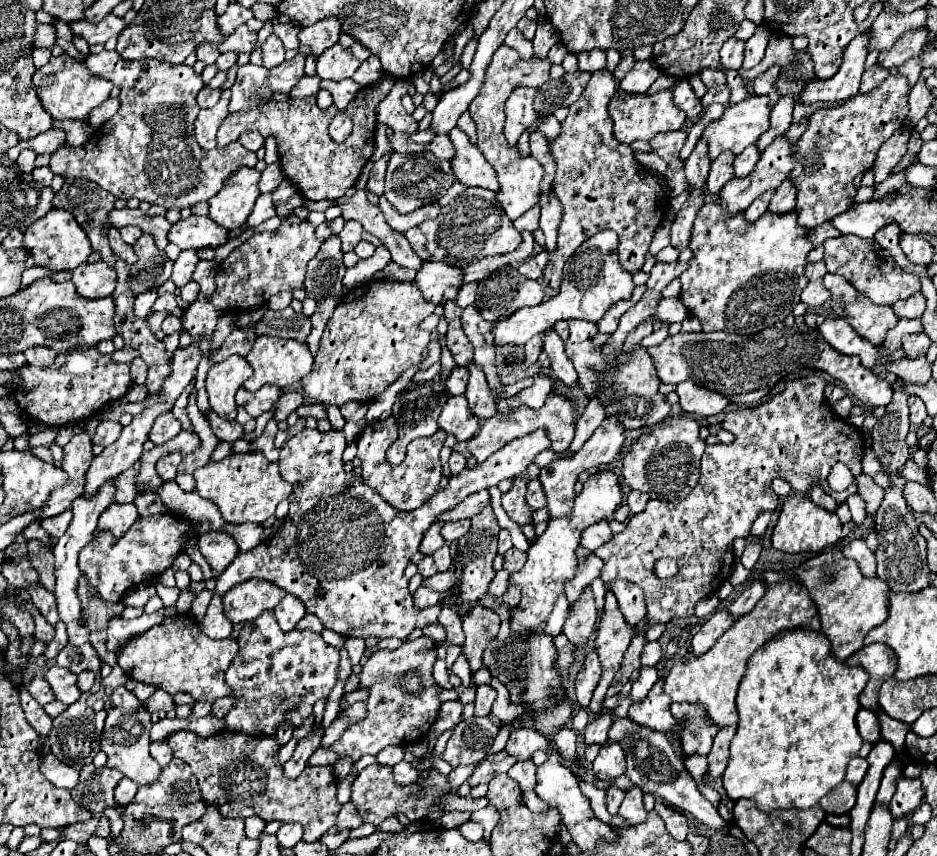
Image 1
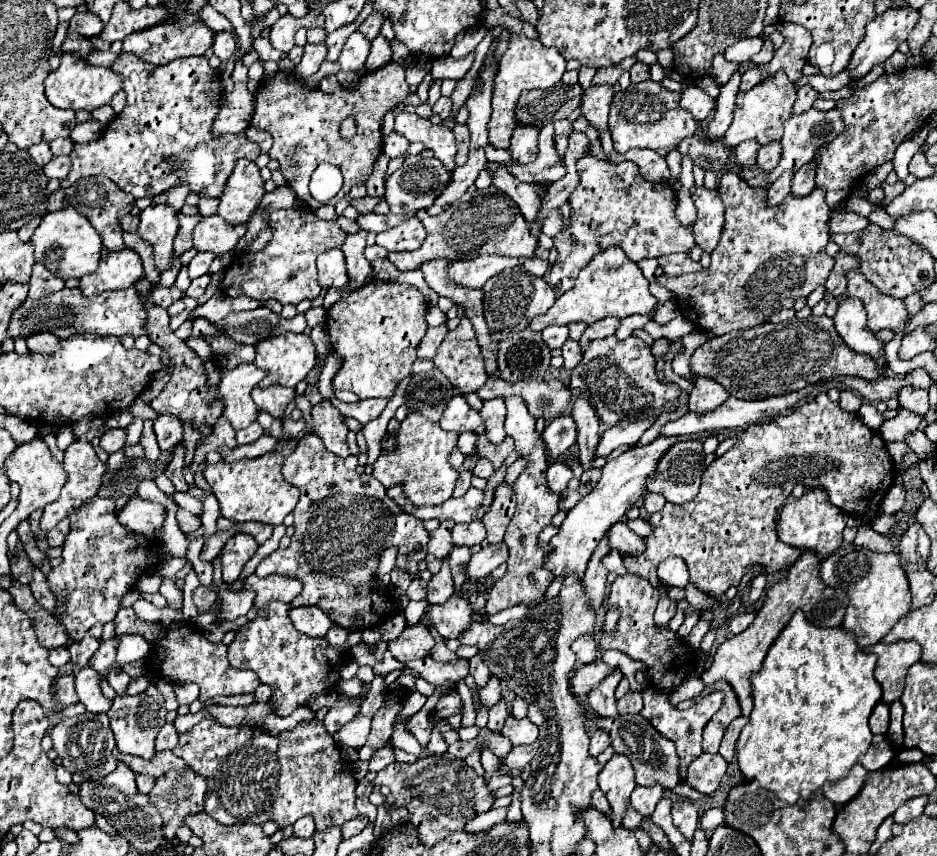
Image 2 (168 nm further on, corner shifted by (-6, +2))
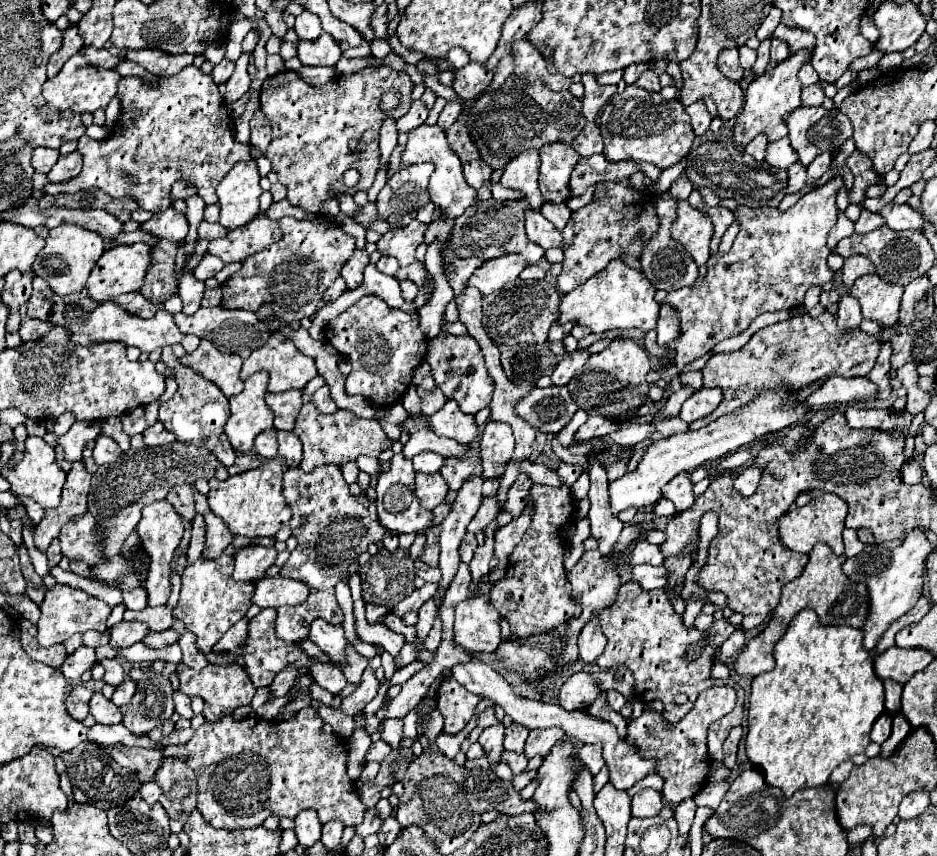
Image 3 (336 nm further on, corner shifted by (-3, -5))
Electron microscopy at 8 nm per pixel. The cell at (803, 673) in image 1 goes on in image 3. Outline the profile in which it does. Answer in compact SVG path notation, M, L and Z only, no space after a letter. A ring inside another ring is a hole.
M805 609L793 617L785 635L775 643L773 657L775 667L757 675L751 685L745 749L747 759L765 773L765 783L791 797L799 789L825 785L835 767L865 751L871 741L871 727L885 711L883 681L873 671L873 653L863 649L861 629L821 625L813 609Z

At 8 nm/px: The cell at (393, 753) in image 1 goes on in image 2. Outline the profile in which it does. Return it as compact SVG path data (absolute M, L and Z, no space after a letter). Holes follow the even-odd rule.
M380 748L380 750L376 750L374 756L370 758L368 770L370 770L372 774L376 774L376 772L384 770L384 768L386 768L388 764L392 764L392 762L394 762L394 750L392 750L392 748Z

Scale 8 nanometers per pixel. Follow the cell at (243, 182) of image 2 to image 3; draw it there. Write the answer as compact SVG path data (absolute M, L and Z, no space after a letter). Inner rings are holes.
M255 161L235 163L217 187L221 205L219 223L225 229L237 229L259 213L259 171Z

